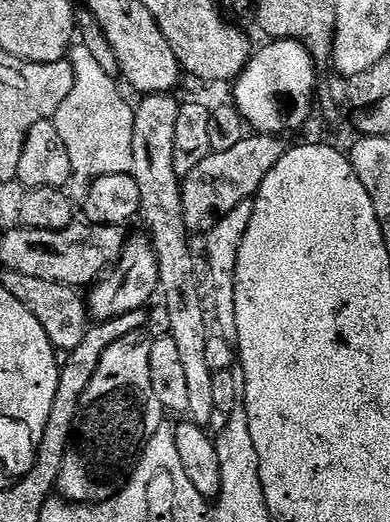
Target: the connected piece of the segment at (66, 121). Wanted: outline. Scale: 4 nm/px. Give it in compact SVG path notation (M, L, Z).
M83 43L73 44L70 60L76 69L76 82L70 87L70 95L58 107L55 115L58 135L66 143L70 154L73 174L77 178L95 179L102 175L122 175L132 172L134 163L134 119L133 106L120 94L113 74L103 69L90 55L90 47Z

